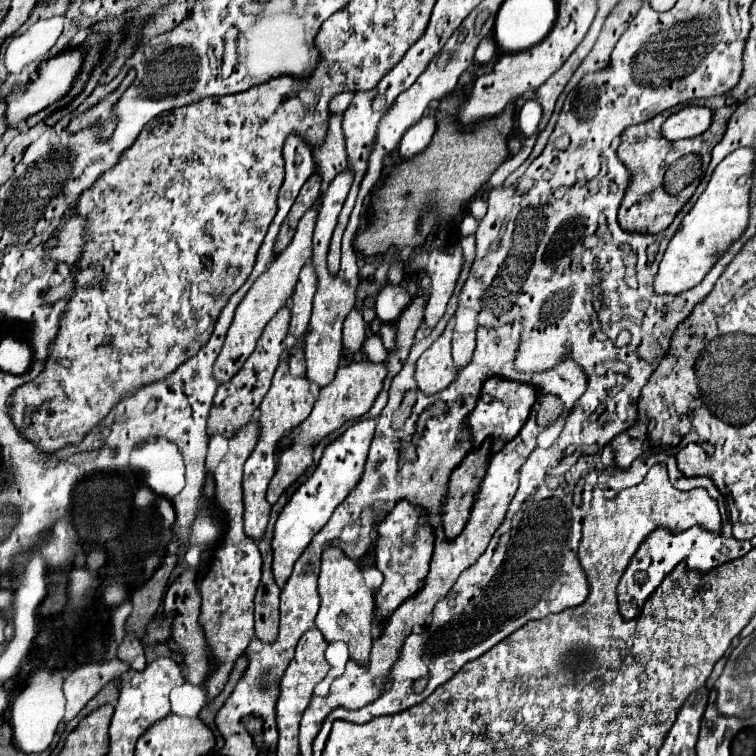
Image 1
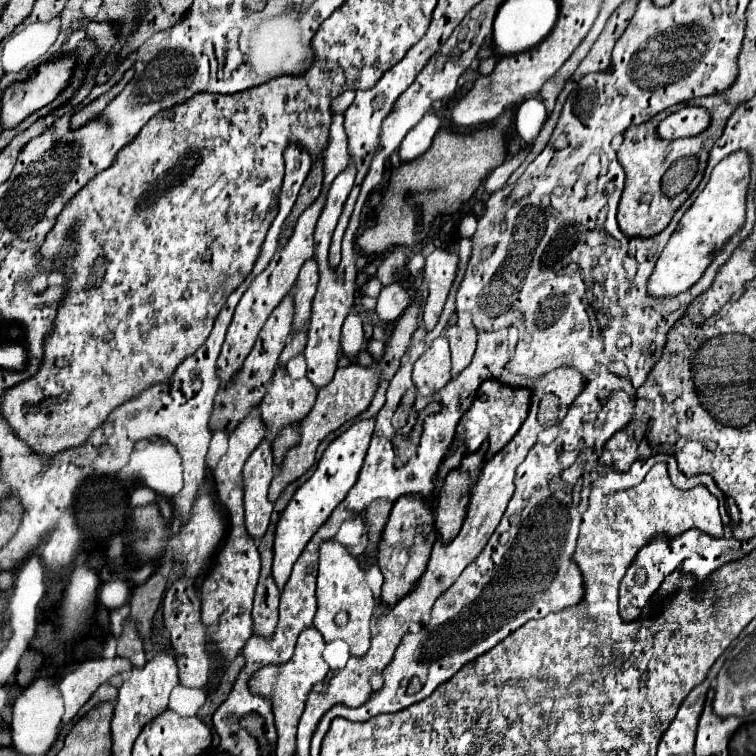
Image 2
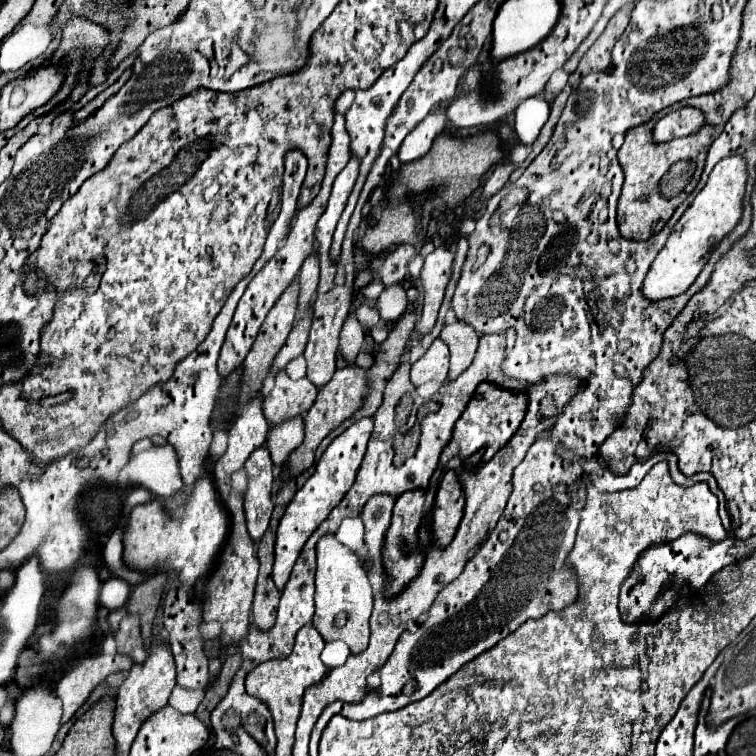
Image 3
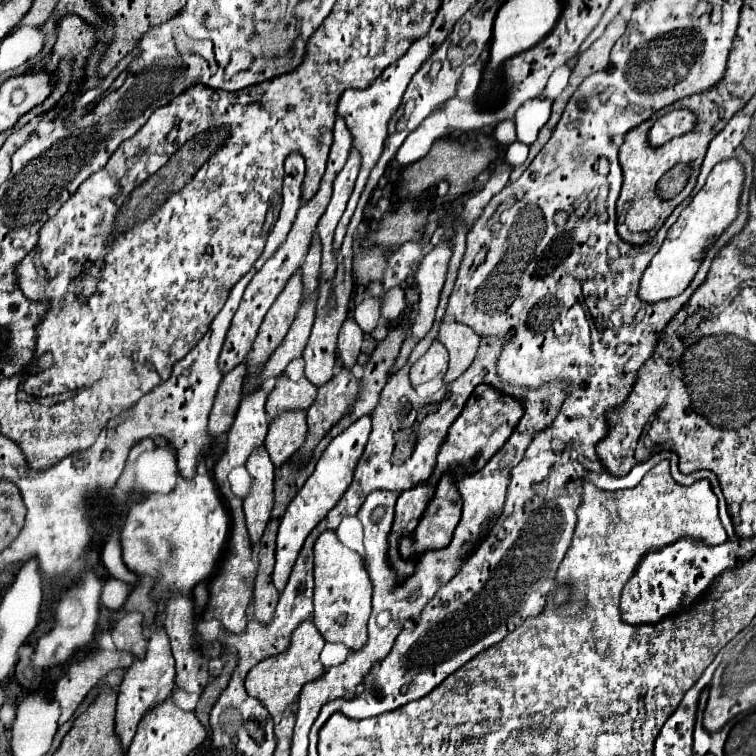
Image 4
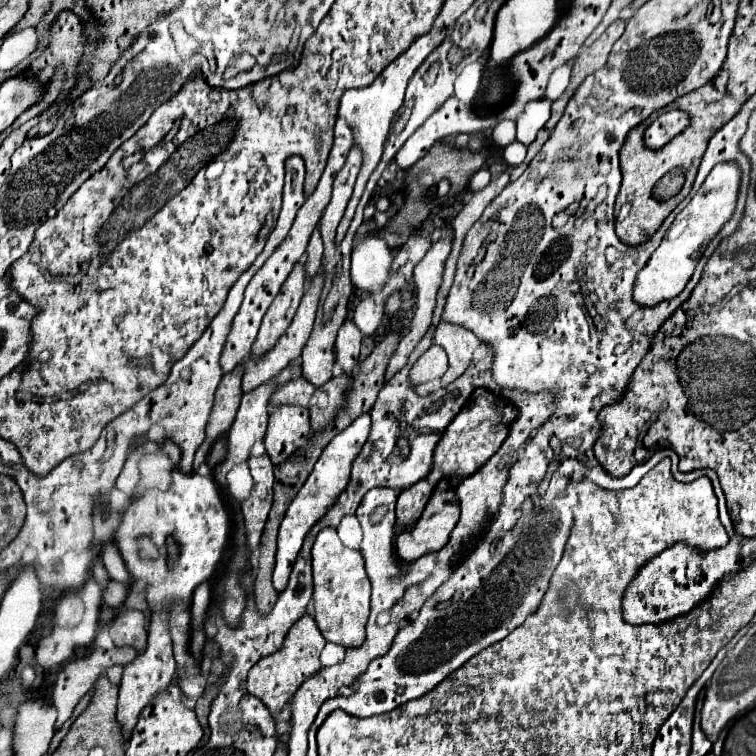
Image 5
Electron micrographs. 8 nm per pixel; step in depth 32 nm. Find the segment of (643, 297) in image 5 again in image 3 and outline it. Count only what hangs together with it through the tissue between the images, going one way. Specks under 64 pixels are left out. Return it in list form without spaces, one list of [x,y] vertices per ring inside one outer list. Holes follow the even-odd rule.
[[[730,156],[720,160],[708,176],[706,186],[696,194],[694,202],[684,210],[676,226],[672,228],[664,248],[654,258],[644,284],[642,294],[648,300],[664,300],[678,296],[690,288],[706,264],[708,252],[736,226],[742,216],[742,198],[746,188],[746,162],[742,156]]]

